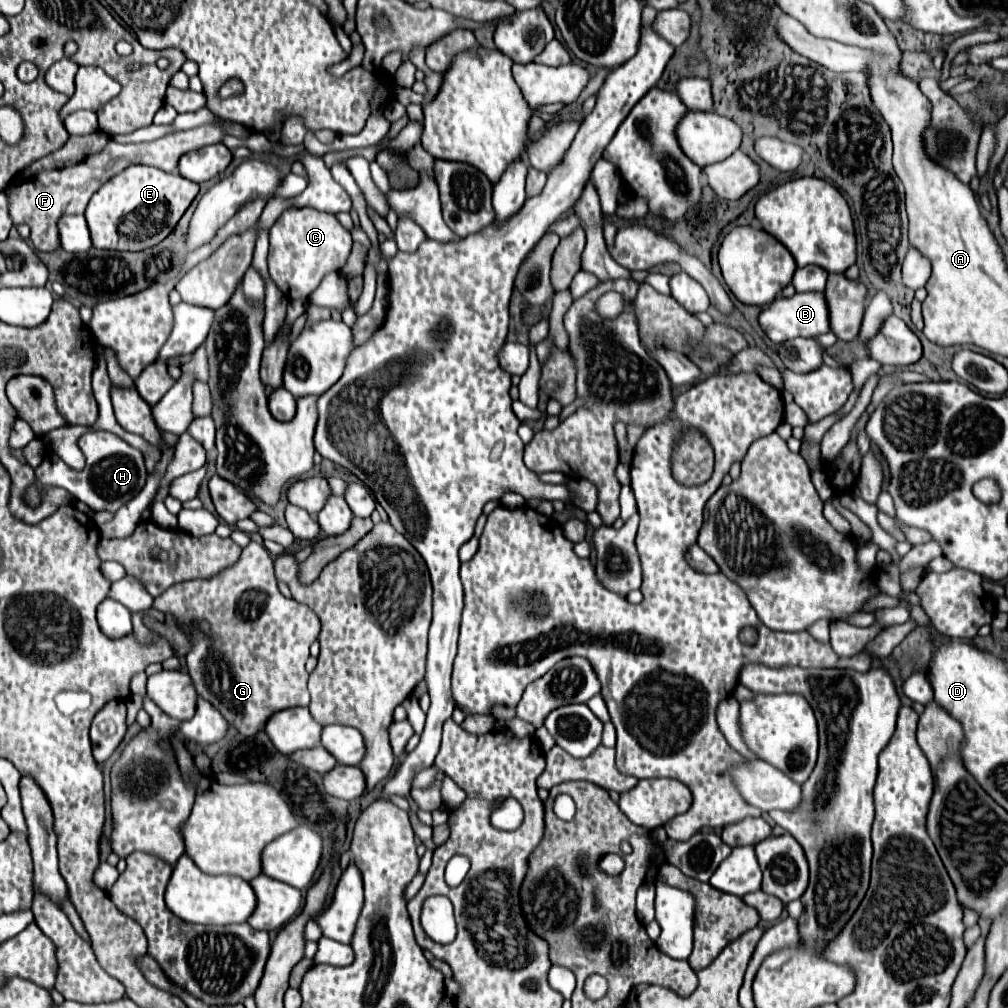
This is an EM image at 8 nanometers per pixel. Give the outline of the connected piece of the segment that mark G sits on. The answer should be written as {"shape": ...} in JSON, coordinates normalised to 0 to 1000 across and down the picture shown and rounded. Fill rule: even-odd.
{"shape":[[[248,538],[240,546],[240,552],[232,563],[226,563],[224,567],[208,575],[173,579],[161,591],[153,593],[151,605],[161,607],[163,611],[169,609],[175,615],[177,623],[188,631],[190,641],[185,649],[185,663],[196,690],[200,690],[214,704],[218,704],[218,708],[224,710],[226,718],[232,720],[238,728],[254,728],[272,706],[308,698],[308,688],[304,683],[306,667],[302,659],[308,651],[308,639],[317,627],[317,615],[302,599],[286,595],[278,589],[272,573],[272,560],[262,542]],[[202,615],[208,619],[208,631],[200,627],[198,619]]]}

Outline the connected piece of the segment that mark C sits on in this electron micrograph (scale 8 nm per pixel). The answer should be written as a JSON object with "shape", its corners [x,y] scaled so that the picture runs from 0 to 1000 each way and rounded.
{"shape":[[[286,206],[276,214],[268,226],[266,268],[272,282],[284,292],[284,296],[306,296],[317,282],[319,274],[327,268],[337,268],[349,248],[349,234],[333,218],[331,212],[315,210],[312,206]]]}

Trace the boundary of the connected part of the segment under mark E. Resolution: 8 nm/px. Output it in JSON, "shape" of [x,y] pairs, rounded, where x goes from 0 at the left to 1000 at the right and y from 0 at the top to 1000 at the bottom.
{"shape":[[[129,165],[107,179],[87,200],[83,210],[91,244],[103,248],[145,248],[159,242],[177,222],[192,194],[196,183],[179,173],[159,171],[149,165]]]}

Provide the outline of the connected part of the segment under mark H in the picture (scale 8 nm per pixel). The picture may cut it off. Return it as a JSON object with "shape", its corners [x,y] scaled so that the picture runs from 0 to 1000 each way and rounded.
{"shape":[[[85,429],[77,435],[77,442],[85,452],[85,464],[75,468],[67,464],[60,452],[56,452],[52,446],[44,448],[42,460],[36,464],[36,476],[38,480],[26,488],[26,496],[30,500],[38,500],[40,488],[44,482],[58,482],[71,490],[71,494],[83,498],[93,508],[105,506],[115,508],[121,500],[131,496],[145,480],[145,464],[143,464],[143,452],[139,446],[131,444],[127,438],[123,438],[119,433],[111,429]]]}

